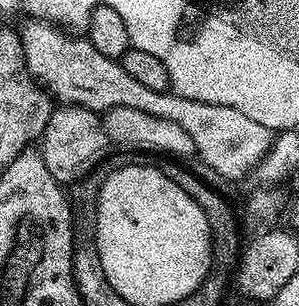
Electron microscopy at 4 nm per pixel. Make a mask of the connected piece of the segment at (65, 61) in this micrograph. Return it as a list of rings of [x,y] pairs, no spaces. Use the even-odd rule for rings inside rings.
[[[29,20],[26,23],[19,30],[25,67],[29,69],[29,75],[60,105],[82,106],[98,112],[120,106],[139,108],[139,112],[159,116],[159,120],[171,120],[171,124],[179,124],[179,128],[191,136],[196,157],[201,157],[221,178],[252,175],[273,147],[274,131],[243,116],[239,108],[203,104],[203,100],[187,100],[187,96],[172,92],[151,92],[151,88],[143,88],[143,84],[138,84],[128,72],[123,72],[118,59],[98,52],[88,37],[74,36],[52,22]]]

